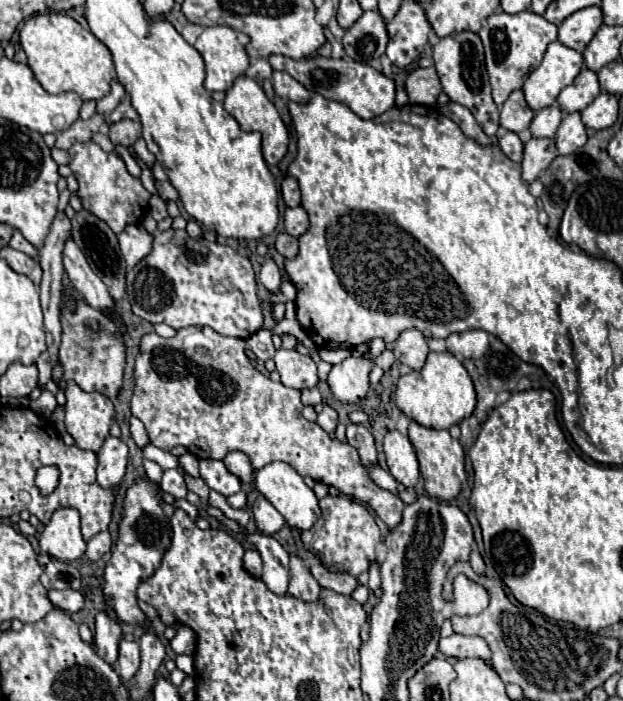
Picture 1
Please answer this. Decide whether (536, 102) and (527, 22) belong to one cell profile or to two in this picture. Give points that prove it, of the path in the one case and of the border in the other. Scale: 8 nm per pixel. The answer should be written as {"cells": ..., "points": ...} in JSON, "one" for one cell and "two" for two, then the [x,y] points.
{"cells":"two","points":[[521,90],[531,70],[540,66],[548,45],[557,40]]}

